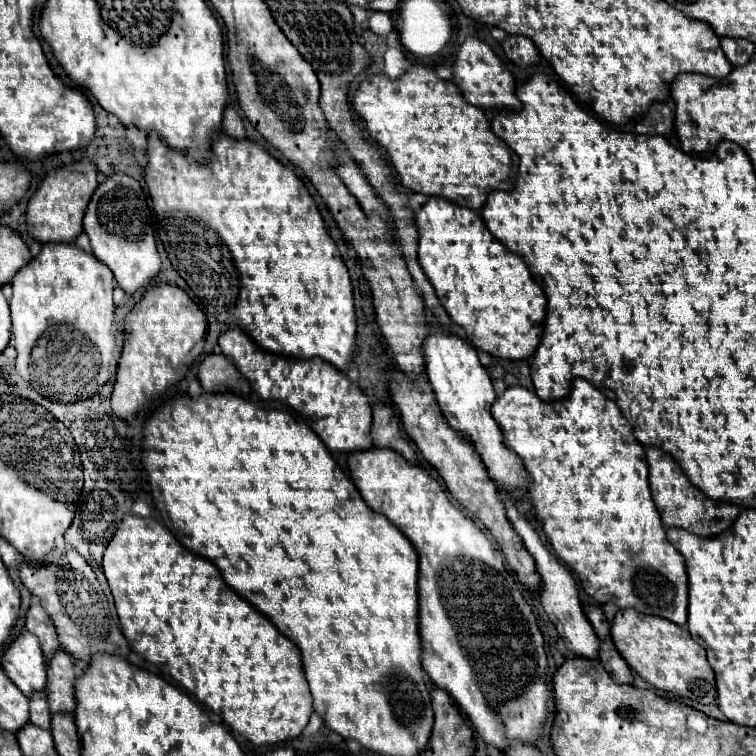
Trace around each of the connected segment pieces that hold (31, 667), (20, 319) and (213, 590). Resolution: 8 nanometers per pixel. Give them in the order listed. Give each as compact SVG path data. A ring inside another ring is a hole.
M21 631L21 635L5 649L1 657L5 675L29 697L33 691L45 689L47 667L39 649L39 641L33 633Z
M75 243L43 245L41 253L21 267L11 283L11 343L17 349L17 373L53 401L71 403L99 391L111 377L109 363L115 355L113 343L99 341L103 335L109 335L109 339L113 335L115 279L111 269Z
M123 517L105 549L103 571L115 599L121 631L131 649L145 661L163 665L163 675L171 677L203 707L219 715L233 731L239 731L255 745L273 745L297 737L305 729L313 713L313 697L303 673L299 647L231 591L215 565L185 549L165 525L153 517Z

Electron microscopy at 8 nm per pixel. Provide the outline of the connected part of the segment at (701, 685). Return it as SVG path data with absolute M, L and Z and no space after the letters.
M627 609L615 615L611 631L613 631L611 637L621 657L651 687L675 693L679 697L701 701L703 705L715 703L717 699L715 673L707 661L705 649L691 639L687 627L675 625L661 617L643 615L639 611Z

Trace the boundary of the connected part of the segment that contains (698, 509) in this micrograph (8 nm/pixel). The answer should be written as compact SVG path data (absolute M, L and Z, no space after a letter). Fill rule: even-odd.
M647 447L645 453L647 453L647 463L649 463L651 495L665 527L679 527L699 537L717 537L723 531L731 529L731 525L735 523L739 515L739 507L731 503L711 501L703 491L695 489L695 485L691 485L685 473L679 469L679 463L669 453L663 453L663 449Z

